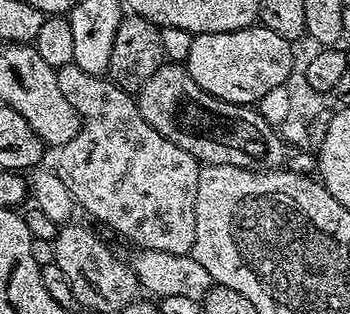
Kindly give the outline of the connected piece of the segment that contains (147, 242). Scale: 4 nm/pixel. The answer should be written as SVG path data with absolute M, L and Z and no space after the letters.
M75 62L58 68L55 76L57 77L57 89L61 89L61 97L65 97L65 101L69 101L69 105L73 105L73 109L77 109L81 120L79 135L73 137L73 141L69 141L64 147L58 148L57 151L57 155L59 155L57 173L61 177L63 186L67 188L68 193L75 198L76 204L82 210L84 207L97 222L104 223L109 230L116 231L119 235L124 235L131 243L136 243L134 245L136 248L145 251L160 251L161 253L177 253L178 255L188 254L195 245L195 198L197 197L197 181L201 170L199 160L194 159L189 153L185 153L185 149L181 149L181 145L173 145L173 141L161 137L161 133L157 133L157 129L153 129L153 125L149 125L143 120L139 112L139 104L133 98L132 92L116 90L115 103L111 103L112 84L102 75L85 73L85 69L78 67Z

